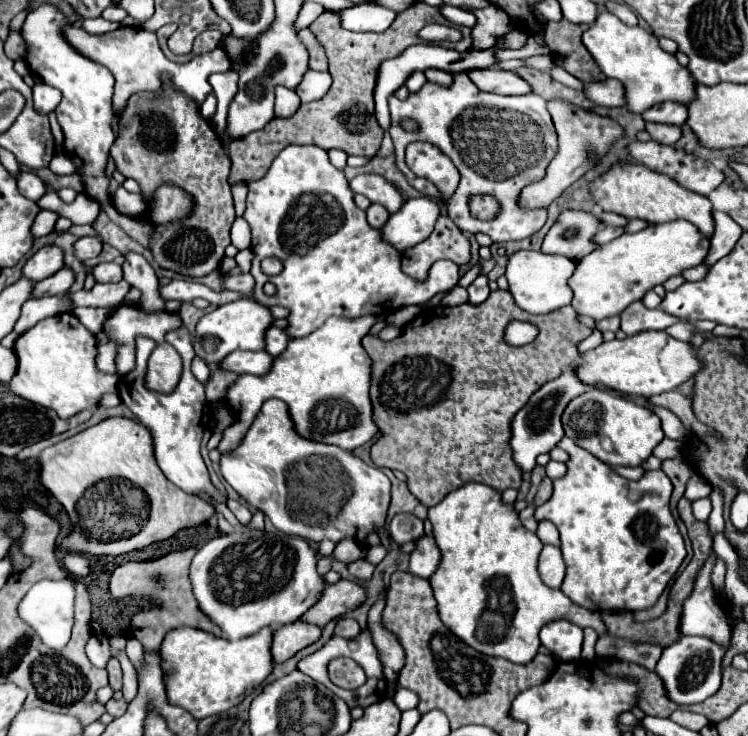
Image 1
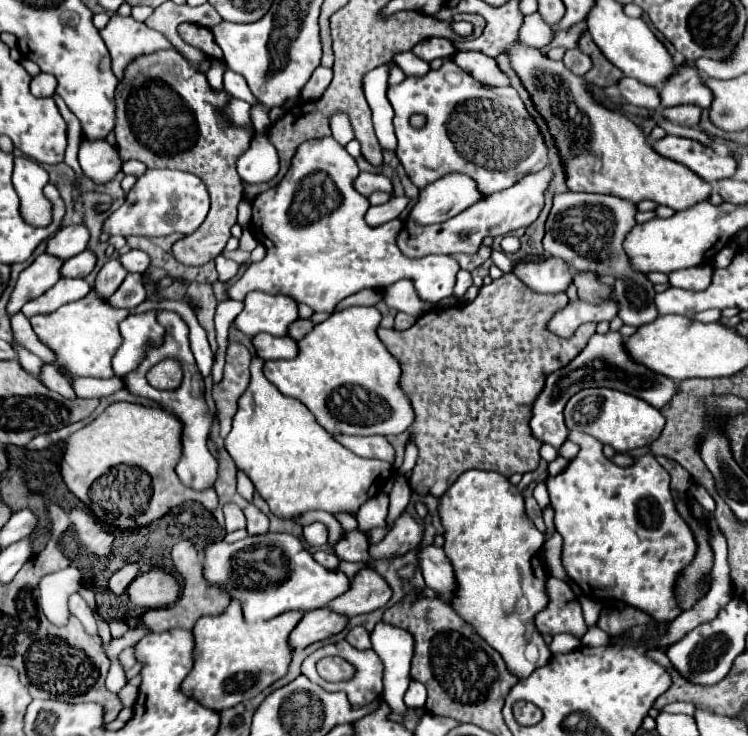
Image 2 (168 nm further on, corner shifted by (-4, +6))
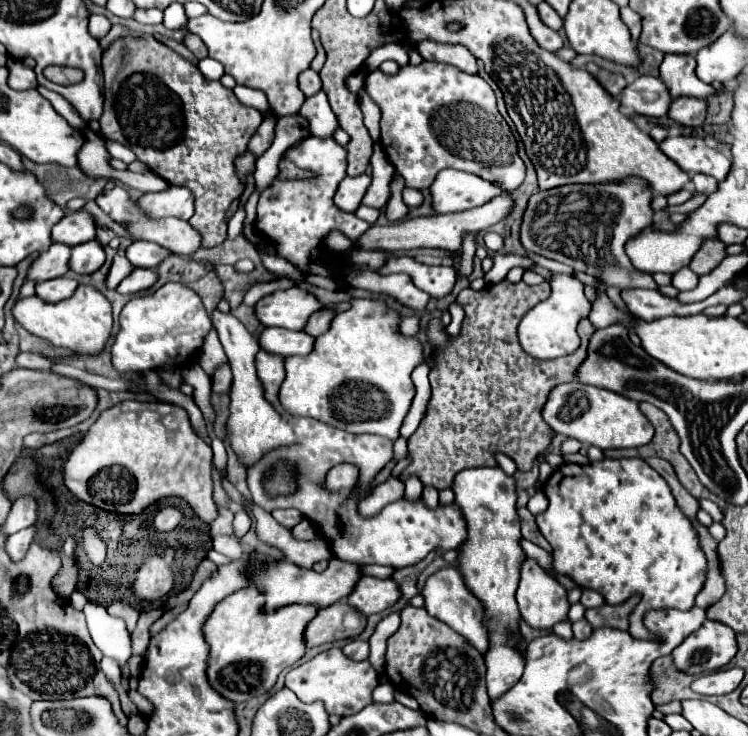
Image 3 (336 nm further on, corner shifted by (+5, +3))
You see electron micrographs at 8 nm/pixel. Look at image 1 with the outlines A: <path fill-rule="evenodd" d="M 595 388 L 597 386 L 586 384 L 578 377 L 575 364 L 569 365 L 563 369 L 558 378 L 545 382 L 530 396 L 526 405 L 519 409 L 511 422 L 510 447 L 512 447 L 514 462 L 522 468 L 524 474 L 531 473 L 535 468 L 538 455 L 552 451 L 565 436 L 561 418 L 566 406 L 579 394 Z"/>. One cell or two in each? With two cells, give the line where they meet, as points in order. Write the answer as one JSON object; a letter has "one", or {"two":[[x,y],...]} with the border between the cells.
{"A":"one"}

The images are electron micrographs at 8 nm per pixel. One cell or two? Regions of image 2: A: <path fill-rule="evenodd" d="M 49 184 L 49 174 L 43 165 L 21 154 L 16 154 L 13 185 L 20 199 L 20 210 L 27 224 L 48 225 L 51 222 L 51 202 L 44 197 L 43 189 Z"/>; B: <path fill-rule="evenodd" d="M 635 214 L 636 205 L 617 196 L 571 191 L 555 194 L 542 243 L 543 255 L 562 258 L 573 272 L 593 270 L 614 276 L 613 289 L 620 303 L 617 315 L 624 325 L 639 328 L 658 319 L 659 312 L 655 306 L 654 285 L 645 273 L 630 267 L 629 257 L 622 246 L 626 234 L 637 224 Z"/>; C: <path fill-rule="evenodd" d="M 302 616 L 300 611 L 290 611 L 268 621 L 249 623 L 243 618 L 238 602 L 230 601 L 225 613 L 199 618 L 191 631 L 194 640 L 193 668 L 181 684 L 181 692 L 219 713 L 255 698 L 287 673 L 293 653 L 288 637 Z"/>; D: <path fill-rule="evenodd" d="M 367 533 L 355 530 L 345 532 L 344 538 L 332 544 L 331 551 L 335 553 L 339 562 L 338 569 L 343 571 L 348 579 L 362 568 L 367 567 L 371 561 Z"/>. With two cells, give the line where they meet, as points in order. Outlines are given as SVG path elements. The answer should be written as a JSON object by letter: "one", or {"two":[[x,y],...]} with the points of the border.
{"A":"one","B":"one","C":"one","D":{"two":[[341,561],[350,560],[367,564]]}}

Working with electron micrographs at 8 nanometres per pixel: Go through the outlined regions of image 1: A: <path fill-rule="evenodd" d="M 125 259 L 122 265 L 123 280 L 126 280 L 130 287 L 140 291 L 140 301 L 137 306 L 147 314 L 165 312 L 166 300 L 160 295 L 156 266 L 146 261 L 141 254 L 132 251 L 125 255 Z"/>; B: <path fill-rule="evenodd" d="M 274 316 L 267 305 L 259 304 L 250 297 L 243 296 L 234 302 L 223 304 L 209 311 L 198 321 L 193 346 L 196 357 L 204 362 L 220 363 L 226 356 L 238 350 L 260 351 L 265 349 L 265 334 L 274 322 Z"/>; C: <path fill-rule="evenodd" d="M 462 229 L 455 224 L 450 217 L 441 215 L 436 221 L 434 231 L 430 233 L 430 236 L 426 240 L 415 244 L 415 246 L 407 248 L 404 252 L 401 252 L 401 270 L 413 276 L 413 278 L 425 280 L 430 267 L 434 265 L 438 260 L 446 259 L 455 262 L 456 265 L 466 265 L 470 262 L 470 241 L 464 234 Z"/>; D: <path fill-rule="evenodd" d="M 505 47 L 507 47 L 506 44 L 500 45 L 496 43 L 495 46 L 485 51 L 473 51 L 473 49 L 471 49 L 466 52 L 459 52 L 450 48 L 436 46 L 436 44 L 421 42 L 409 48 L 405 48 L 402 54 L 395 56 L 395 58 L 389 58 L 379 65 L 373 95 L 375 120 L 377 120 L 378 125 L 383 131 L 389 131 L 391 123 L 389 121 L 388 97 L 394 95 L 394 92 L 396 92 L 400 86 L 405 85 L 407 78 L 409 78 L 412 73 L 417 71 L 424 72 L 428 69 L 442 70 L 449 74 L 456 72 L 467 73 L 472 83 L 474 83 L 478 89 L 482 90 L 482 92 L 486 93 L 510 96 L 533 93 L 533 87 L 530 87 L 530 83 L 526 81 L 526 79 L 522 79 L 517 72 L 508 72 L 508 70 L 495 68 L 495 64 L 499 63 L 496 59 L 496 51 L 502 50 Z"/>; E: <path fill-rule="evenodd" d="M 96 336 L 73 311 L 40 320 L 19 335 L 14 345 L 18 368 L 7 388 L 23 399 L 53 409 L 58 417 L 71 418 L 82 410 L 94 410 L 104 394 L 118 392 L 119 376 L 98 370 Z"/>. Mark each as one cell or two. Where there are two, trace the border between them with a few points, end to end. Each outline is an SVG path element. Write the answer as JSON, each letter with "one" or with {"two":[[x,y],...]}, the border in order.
{"A":"one","B":"one","C":"one","D":{"two":[[494,67],[474,68],[466,72]]},"E":"one"}

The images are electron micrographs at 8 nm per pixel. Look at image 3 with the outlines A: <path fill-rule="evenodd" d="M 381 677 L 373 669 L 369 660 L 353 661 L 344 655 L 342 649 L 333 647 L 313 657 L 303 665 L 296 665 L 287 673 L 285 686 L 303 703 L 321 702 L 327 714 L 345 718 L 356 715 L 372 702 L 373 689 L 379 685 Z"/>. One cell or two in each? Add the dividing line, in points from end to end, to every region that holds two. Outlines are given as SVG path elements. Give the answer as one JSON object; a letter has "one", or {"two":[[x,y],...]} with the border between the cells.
{"A":"one"}

